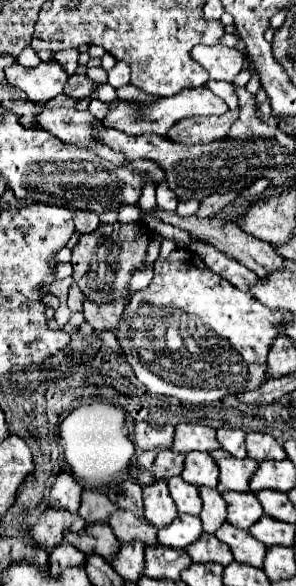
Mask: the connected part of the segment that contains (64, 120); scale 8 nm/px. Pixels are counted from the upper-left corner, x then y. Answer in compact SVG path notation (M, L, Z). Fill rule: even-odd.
M43 108L37 116L43 130L51 132L63 142L73 142L77 146L85 146L87 150L93 150L99 158L105 158L117 166L125 164L125 154L111 150L103 142L97 142L93 134L89 134L89 126L101 126L97 118L93 118L87 110L75 110L75 108Z

